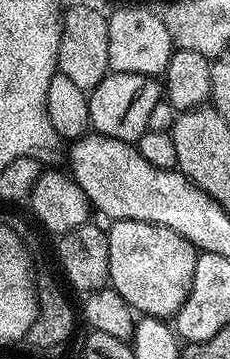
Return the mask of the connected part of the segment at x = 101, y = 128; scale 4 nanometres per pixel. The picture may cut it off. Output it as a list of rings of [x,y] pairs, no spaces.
[[[108,71],[107,77],[96,88],[91,89],[87,98],[90,127],[100,136],[135,144],[148,132],[153,106],[157,106],[157,102],[164,99],[164,96],[164,89],[154,76]]]

